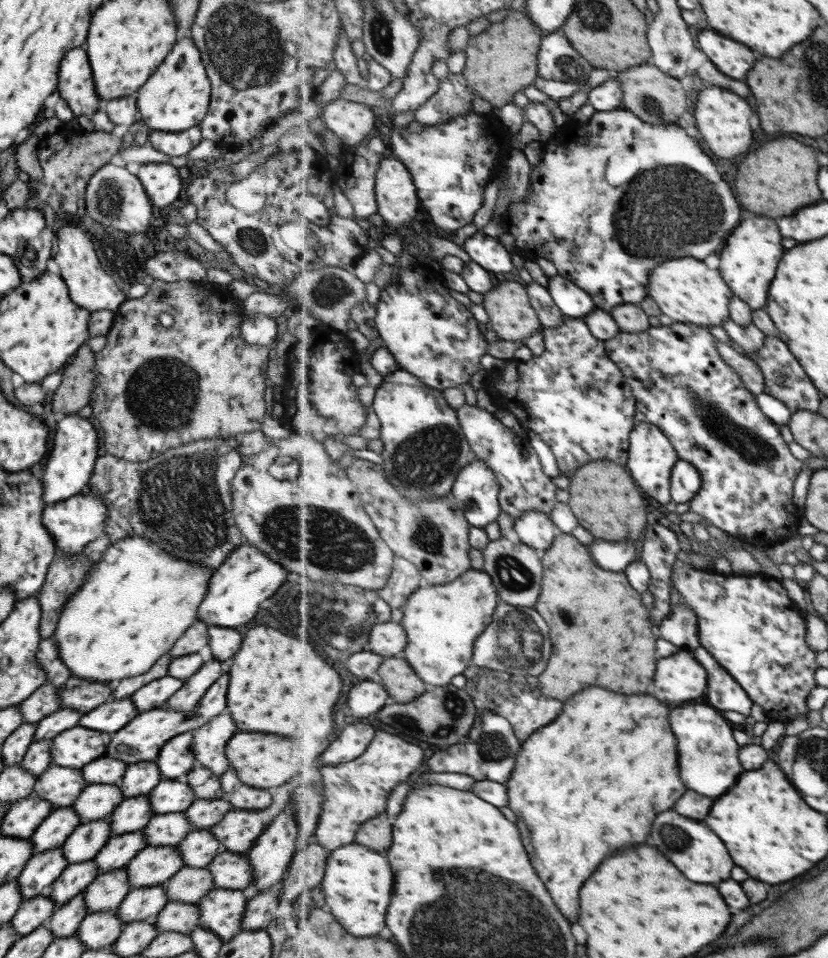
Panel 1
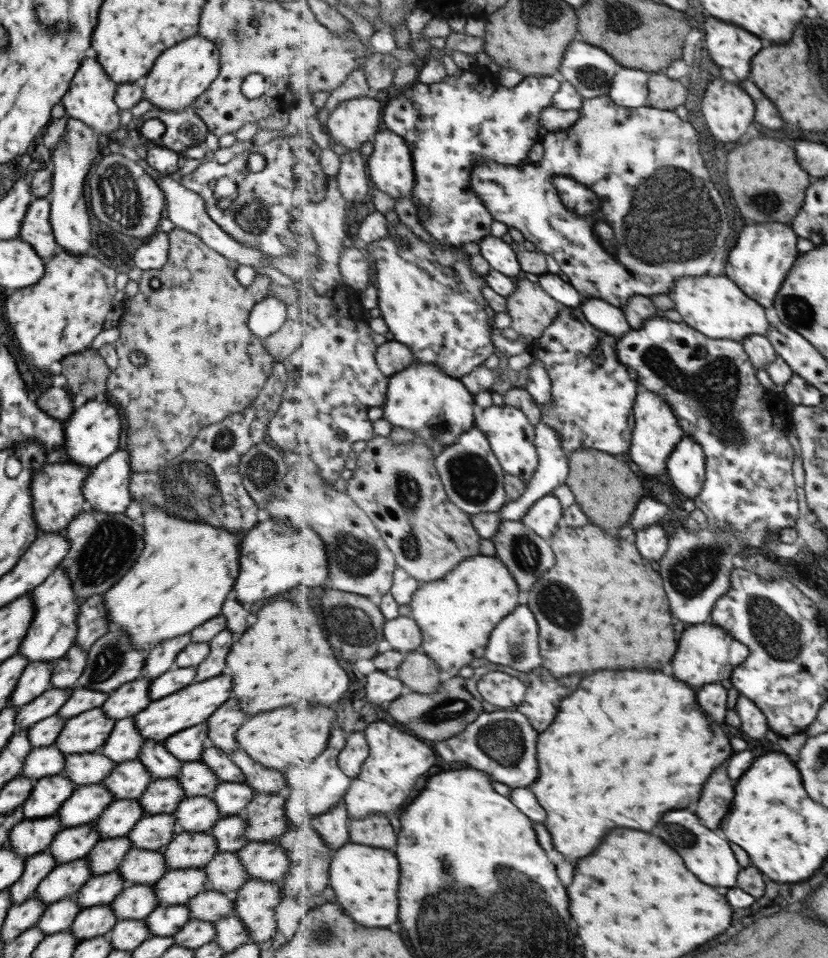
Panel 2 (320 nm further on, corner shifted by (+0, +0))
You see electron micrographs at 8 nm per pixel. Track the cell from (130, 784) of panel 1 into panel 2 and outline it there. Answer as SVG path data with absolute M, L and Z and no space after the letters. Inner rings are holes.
M144 739L137 760L148 771L151 780L175 777L182 764L167 752L161 742L151 739Z

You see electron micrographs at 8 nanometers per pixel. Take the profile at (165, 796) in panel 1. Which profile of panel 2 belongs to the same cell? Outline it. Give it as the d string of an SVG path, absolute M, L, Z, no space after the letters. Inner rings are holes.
M200 760L183 762L175 777L179 781L185 797L211 795L218 783L211 768L207 768Z

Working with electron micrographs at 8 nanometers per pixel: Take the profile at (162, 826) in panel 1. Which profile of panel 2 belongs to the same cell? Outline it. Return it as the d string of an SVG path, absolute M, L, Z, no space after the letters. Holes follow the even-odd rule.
M210 795L183 797L172 812L175 815L174 830L183 832L207 832L221 814Z

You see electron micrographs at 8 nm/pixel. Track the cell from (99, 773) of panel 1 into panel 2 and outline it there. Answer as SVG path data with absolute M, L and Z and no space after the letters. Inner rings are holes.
M123 718L115 722L103 746L99 748L99 754L113 764L136 760L144 739L137 732L133 718Z

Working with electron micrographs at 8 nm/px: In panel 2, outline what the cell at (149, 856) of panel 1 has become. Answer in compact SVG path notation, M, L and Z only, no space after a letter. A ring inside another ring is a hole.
M175 832L168 844L160 849L168 870L201 869L217 852L208 833Z

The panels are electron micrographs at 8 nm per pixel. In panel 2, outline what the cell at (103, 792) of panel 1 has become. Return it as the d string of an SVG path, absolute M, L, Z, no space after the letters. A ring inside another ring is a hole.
M138 760L116 764L100 783L115 799L138 799L151 781L150 774Z

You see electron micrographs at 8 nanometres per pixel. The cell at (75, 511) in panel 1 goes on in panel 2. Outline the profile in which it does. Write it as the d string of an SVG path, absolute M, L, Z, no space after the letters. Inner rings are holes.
M123 447L99 461L82 479L84 509L107 514L124 513L131 502L130 475L128 452Z

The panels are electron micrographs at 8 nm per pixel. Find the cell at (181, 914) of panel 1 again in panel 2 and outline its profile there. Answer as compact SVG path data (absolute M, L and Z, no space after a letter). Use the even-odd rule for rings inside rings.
M203 890L185 904L191 919L217 922L220 918L232 916L234 904L232 895L217 891Z

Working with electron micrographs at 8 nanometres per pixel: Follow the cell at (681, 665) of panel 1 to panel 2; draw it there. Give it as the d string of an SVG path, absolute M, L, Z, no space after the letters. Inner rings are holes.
M708 622L699 623L693 628L686 628L679 640L679 652L673 660L675 664L675 676L687 684L695 686L707 686L707 684L720 684L725 678L730 679L737 666L743 664L750 656L746 644L735 640L729 632L723 628Z

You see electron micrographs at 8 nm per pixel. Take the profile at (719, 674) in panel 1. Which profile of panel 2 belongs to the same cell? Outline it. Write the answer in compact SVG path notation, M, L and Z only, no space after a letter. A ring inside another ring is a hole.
M738 694L735 710L739 714L741 722L741 731L744 737L750 737L755 740L763 740L770 730L770 724L766 713L755 704L754 700L745 695Z

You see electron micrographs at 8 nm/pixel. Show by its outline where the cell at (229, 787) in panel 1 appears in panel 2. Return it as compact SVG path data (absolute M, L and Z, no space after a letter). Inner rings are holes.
M237 748L229 752L229 760L242 770L245 784L252 788L255 794L259 793L284 793L286 778L284 771L267 768L249 758L246 752Z

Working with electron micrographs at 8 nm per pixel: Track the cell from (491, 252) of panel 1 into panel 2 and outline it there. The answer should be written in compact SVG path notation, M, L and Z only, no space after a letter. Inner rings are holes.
M486 236L480 242L479 247L481 256L487 260L491 268L507 276L522 276L522 263L518 259L518 253L501 237Z

